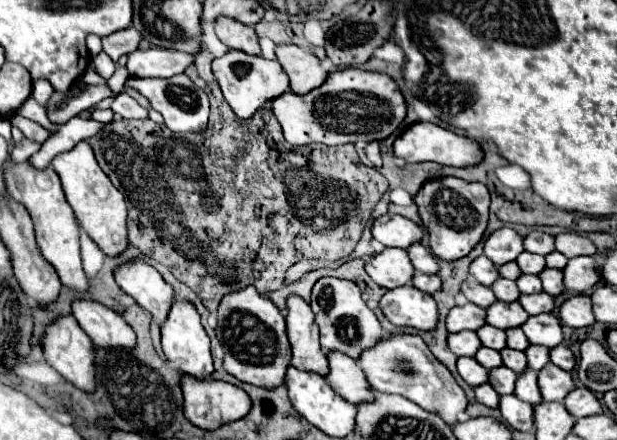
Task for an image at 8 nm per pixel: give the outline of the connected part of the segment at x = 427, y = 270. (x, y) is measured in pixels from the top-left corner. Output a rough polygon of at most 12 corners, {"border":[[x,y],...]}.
{"border":[[423,244],[407,252],[415,270],[437,274],[437,258]]}

